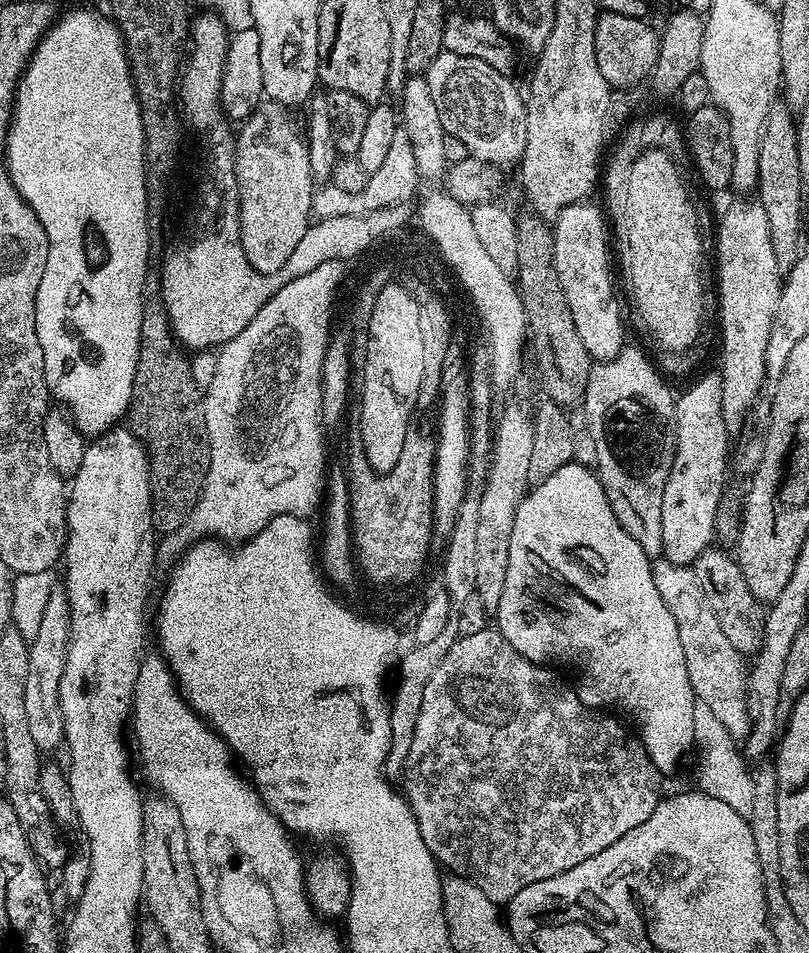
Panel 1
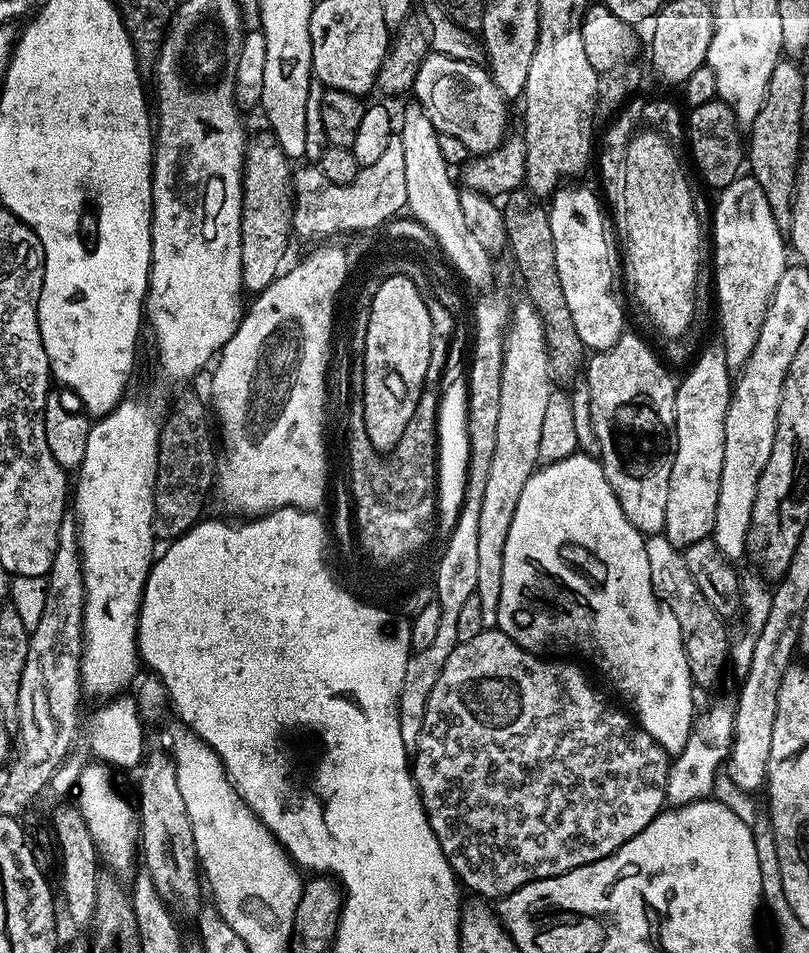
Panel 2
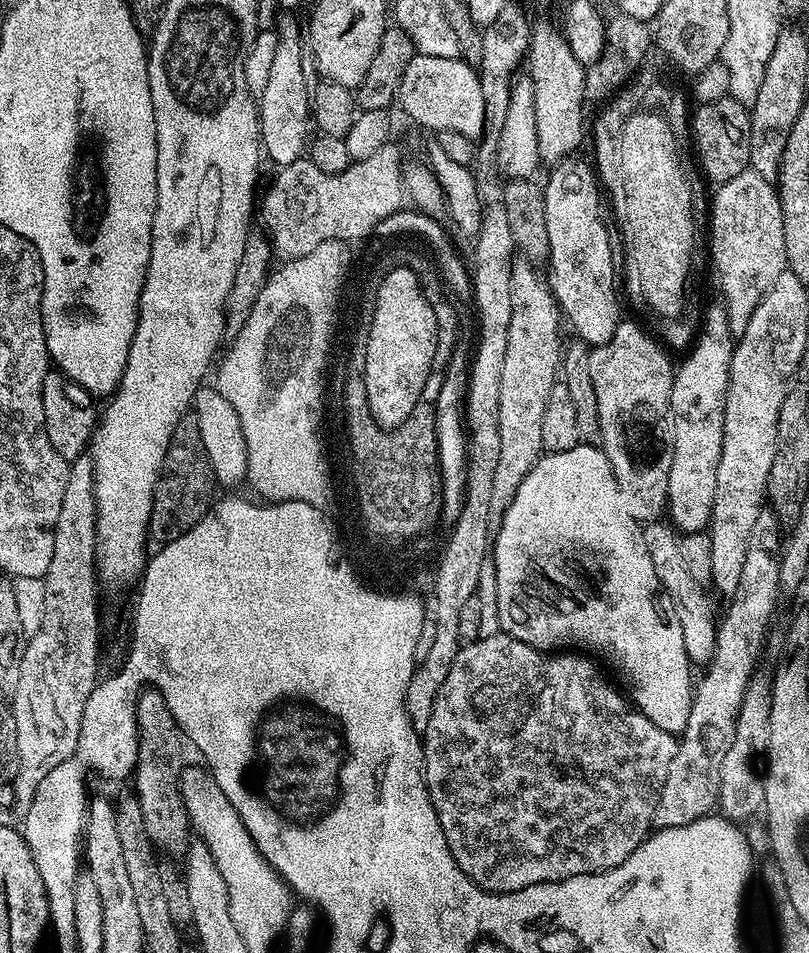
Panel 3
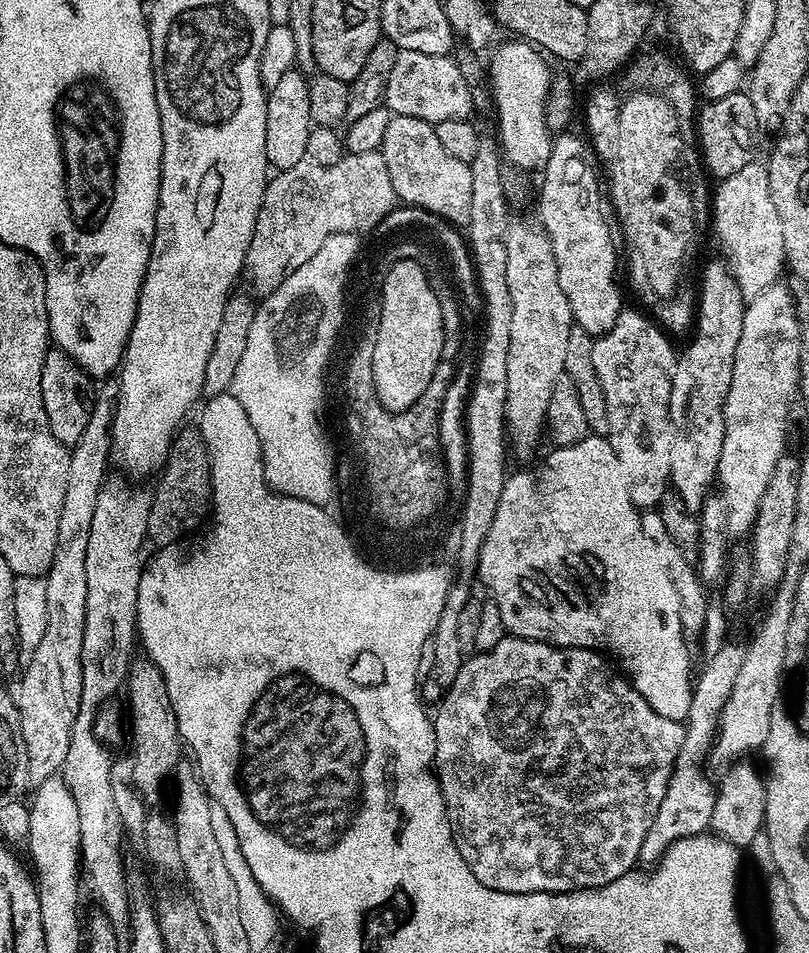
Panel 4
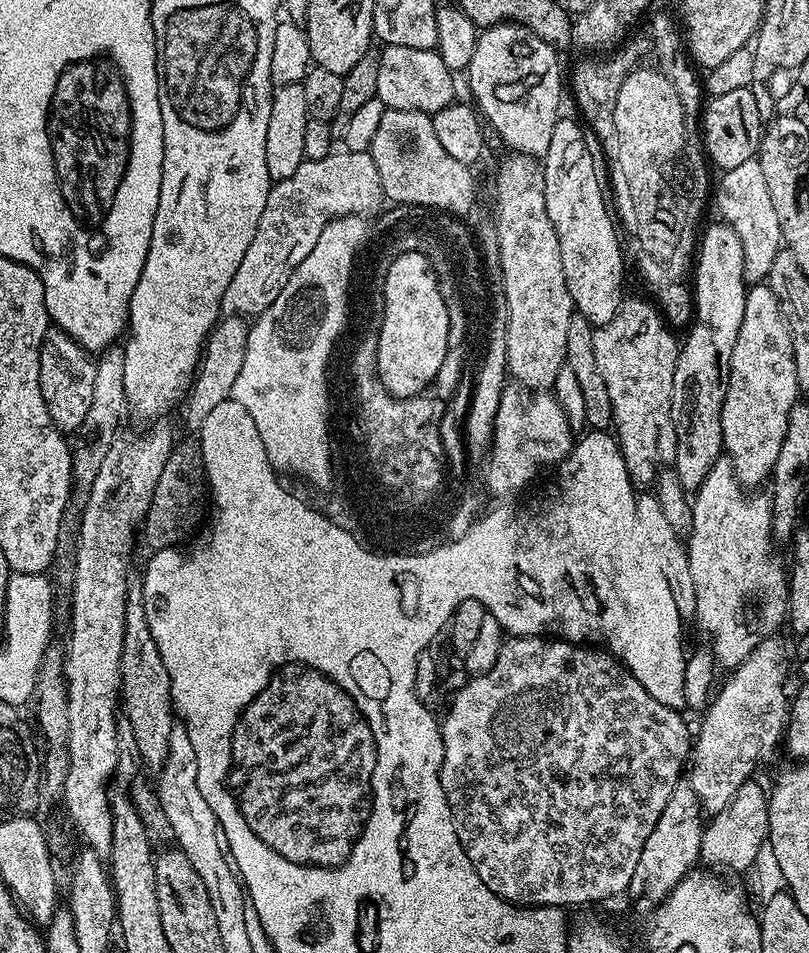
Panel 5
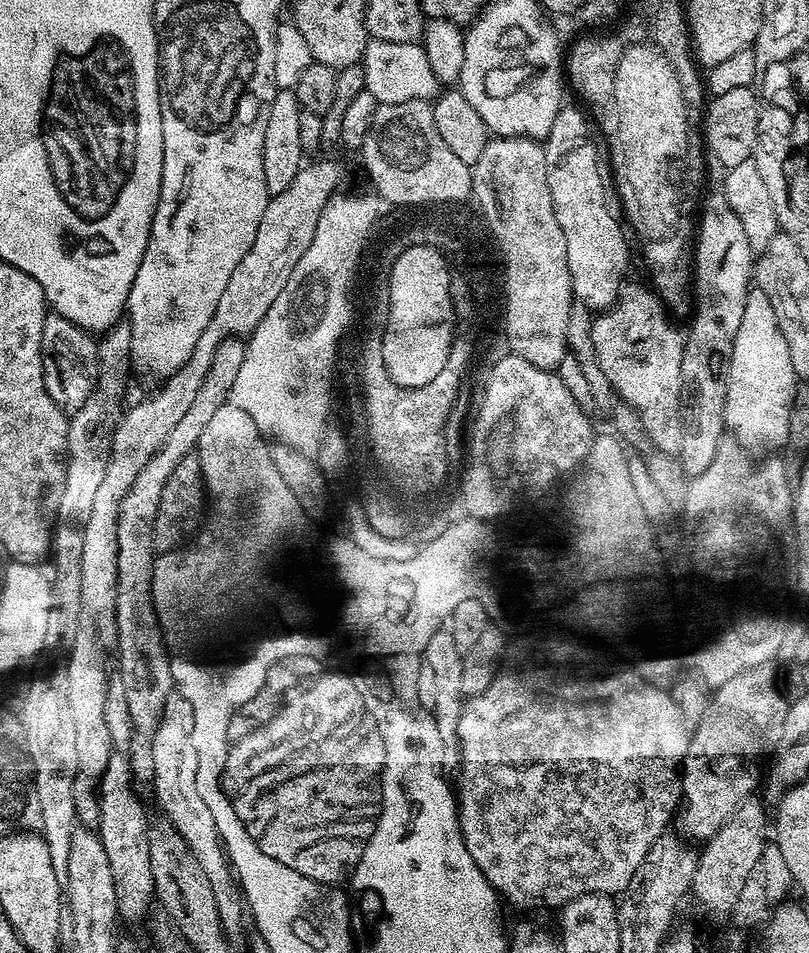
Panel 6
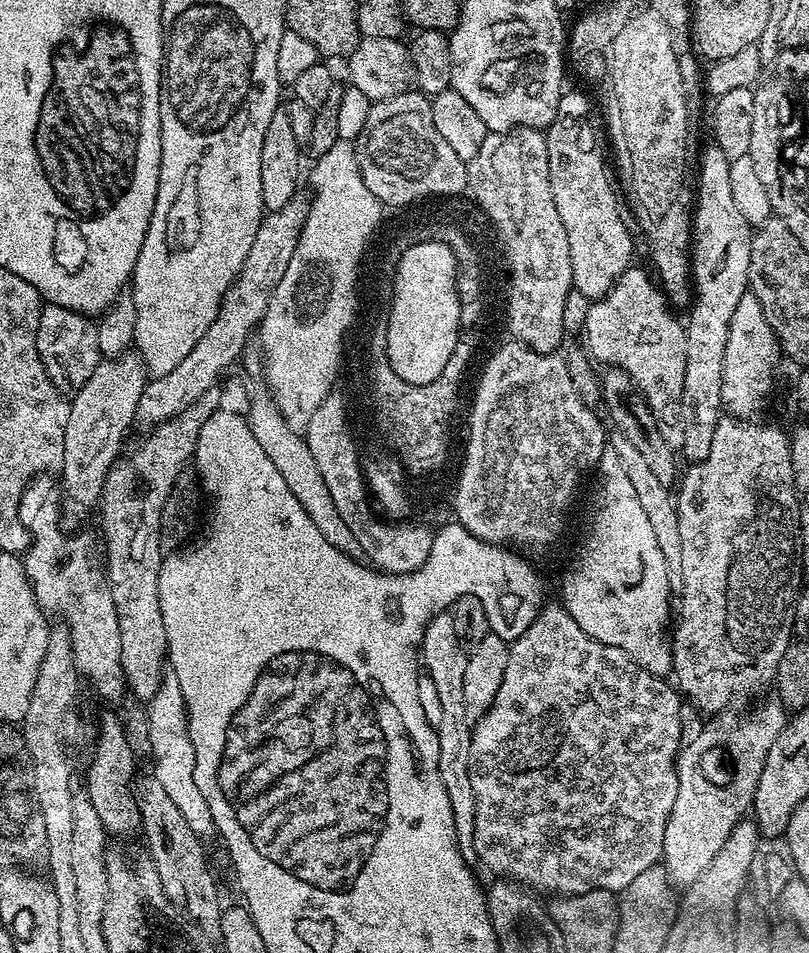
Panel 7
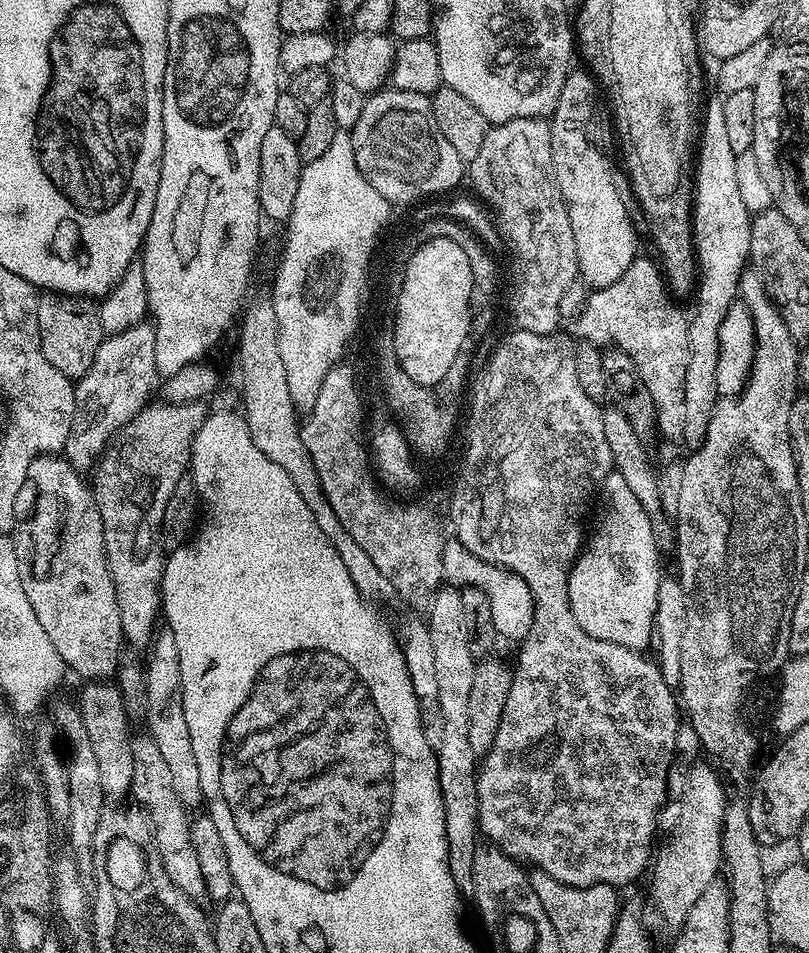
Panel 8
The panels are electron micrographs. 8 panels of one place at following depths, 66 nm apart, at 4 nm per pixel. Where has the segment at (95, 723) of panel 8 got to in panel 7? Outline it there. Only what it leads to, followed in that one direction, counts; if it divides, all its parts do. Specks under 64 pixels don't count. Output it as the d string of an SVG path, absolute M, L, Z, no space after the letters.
M115 711L104 713L98 724L96 746L84 790L94 803L94 810L97 811L98 818L102 819L103 828L111 837L136 834L140 829L141 814L132 792L137 775L136 767L138 761L126 741L119 715Z

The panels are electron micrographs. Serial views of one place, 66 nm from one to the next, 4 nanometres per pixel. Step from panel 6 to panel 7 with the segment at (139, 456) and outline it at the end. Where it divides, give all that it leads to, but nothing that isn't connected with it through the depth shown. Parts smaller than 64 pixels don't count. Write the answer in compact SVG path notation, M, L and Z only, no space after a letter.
M298 194L282 210L268 212L260 223L258 234L254 237L254 246L250 246L250 254L246 254L246 262L236 275L230 290L222 298L222 306L218 318L210 324L210 330L198 338L194 350L174 366L169 372L161 371L147 381L138 399L135 419L141 424L155 426L164 420L174 418L186 410L186 406L194 406L206 390L217 387L221 382L220 375L241 359L242 353L249 345L248 338L257 329L266 314L266 306L270 306L270 298L282 282L282 274L286 274L286 266L290 266L290 258L294 258L294 250L298 246L298 238L302 226L308 217L307 199Z

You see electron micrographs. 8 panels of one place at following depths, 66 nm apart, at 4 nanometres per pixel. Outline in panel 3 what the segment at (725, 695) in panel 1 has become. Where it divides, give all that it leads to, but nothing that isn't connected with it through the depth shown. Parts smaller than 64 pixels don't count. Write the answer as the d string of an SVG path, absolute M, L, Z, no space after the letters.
M650 522L650 530L644 530L644 541L646 550L650 550L650 562L654 562L654 574L658 578L660 587L665 593L668 591L667 599L678 614L678 626L682 626L682 646L686 646L689 665L707 666L714 658L718 623L718 612L712 609L712 600L708 597L709 589L705 585L694 582L692 575L687 572L685 564L682 563L682 553L678 551L677 533L667 523L654 522L654 530L652 530L652 522Z

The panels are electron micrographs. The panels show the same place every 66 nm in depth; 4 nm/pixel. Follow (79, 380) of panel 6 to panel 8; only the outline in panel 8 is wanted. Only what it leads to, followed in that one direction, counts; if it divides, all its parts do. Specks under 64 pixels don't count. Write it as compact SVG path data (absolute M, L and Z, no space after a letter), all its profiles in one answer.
M45 291L38 302L38 326L42 354L54 370L62 370L69 380L77 382L90 369L95 352L105 340L100 309L95 299L87 296L68 296L65 292Z

